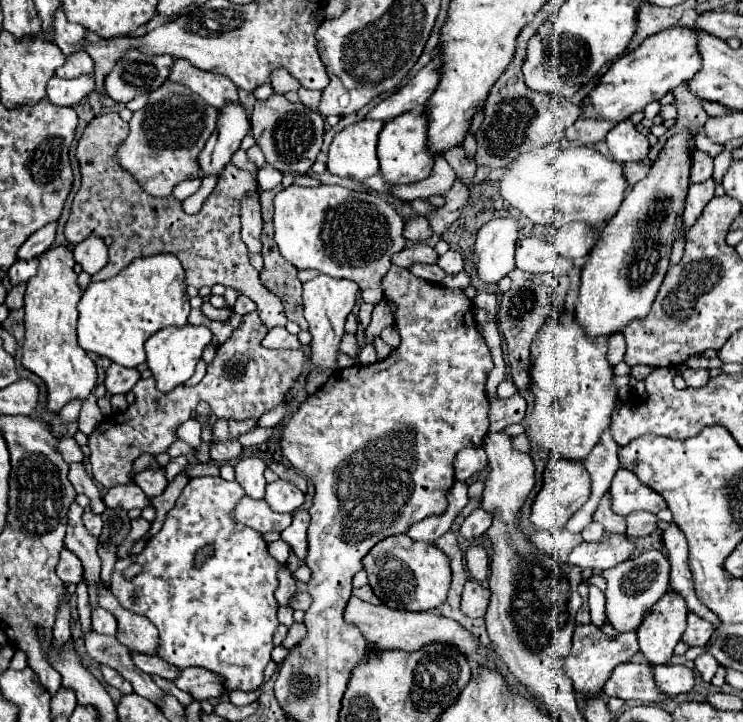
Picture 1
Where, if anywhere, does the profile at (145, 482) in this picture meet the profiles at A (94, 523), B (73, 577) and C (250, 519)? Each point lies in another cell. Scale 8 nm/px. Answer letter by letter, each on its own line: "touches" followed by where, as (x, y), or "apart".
A: apart
B: apart
C: apart

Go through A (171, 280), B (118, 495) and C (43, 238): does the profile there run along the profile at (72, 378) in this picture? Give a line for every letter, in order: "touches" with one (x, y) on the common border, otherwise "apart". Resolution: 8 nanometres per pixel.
A: touches (77, 324)
B: apart
C: touches (44, 250)

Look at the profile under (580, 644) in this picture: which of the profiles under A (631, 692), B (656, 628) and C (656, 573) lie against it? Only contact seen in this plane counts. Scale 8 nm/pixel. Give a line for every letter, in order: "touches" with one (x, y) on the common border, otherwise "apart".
A: touches (611, 673)
B: touches (637, 640)
C: touches (627, 631)

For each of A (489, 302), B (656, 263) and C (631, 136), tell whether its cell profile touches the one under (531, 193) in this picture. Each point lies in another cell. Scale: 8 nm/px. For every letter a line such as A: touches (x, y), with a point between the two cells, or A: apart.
A: apart
B: touches (617, 209)
C: touches (615, 161)

